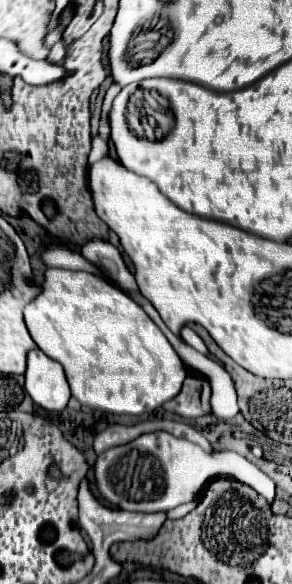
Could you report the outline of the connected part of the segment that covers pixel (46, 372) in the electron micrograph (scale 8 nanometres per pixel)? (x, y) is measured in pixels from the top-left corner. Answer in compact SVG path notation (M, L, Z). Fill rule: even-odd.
M39 348L27 354L25 390L45 410L63 410L71 398L61 364L45 356Z

